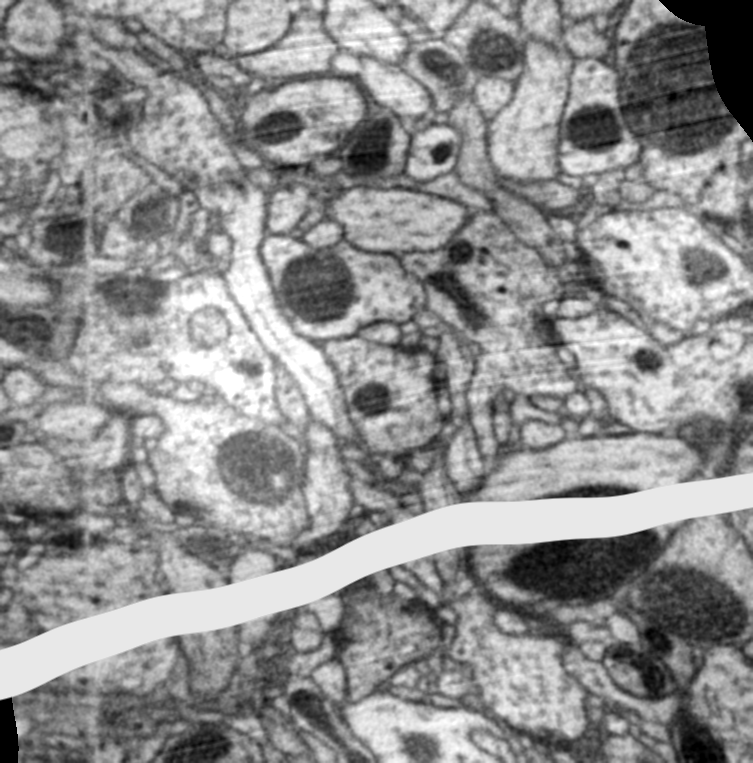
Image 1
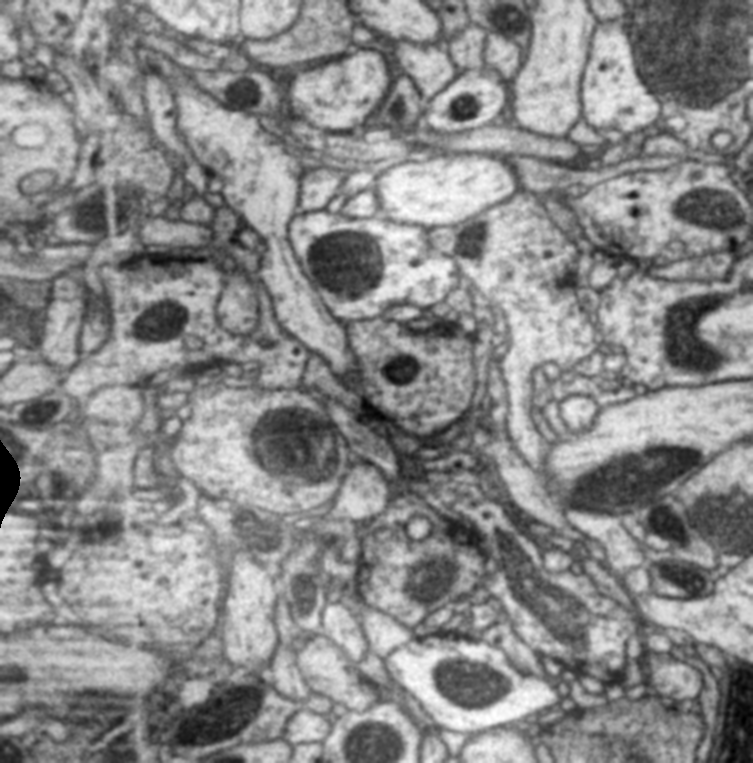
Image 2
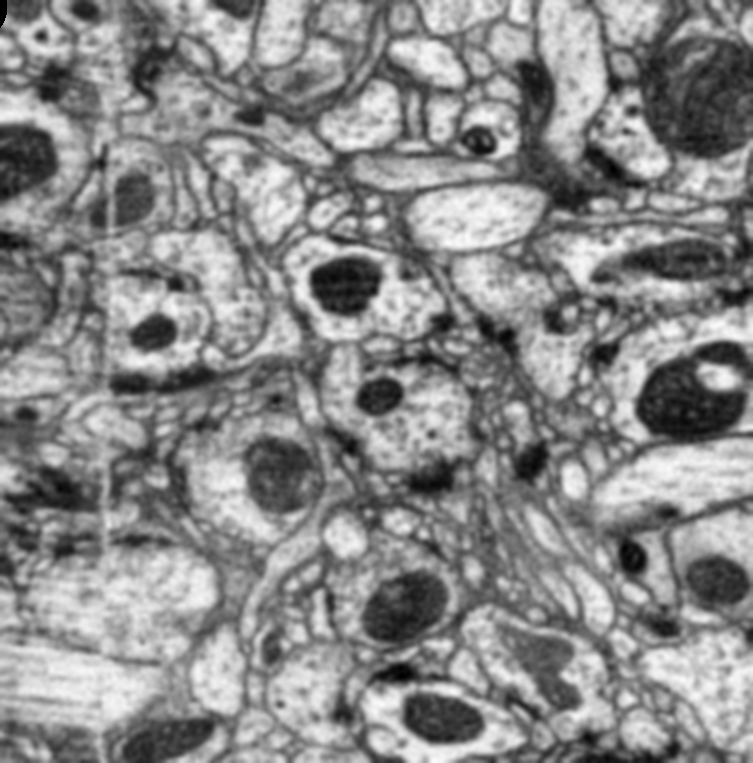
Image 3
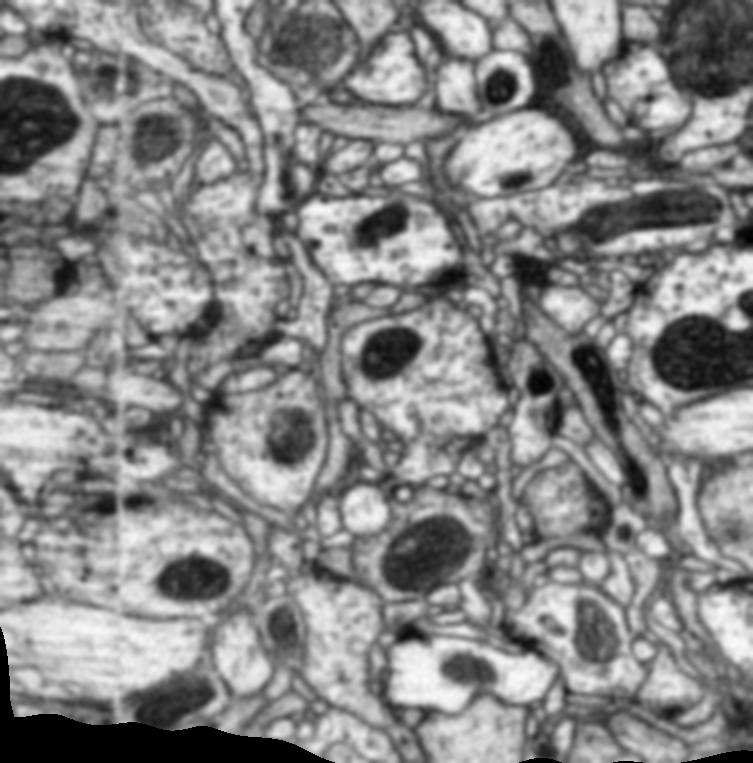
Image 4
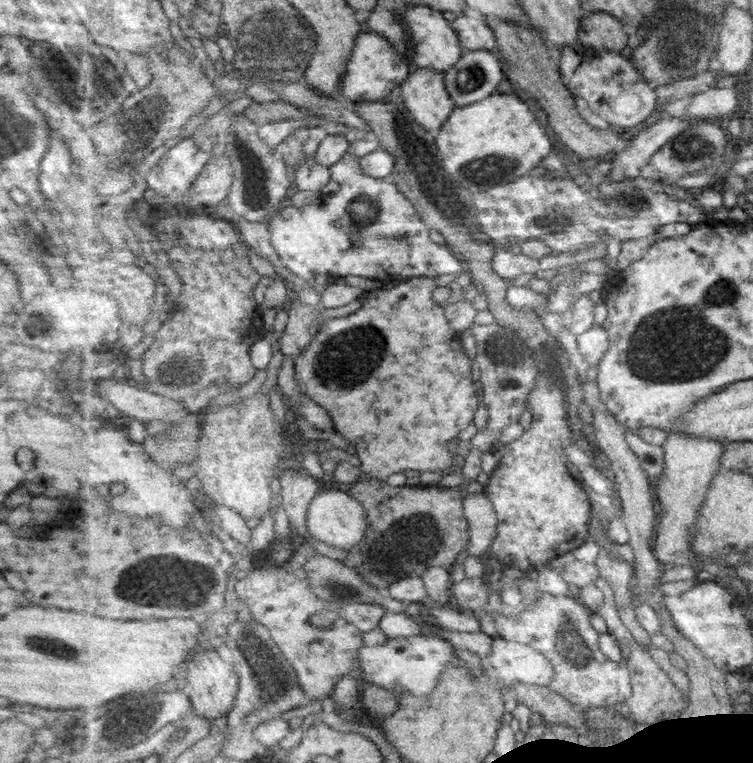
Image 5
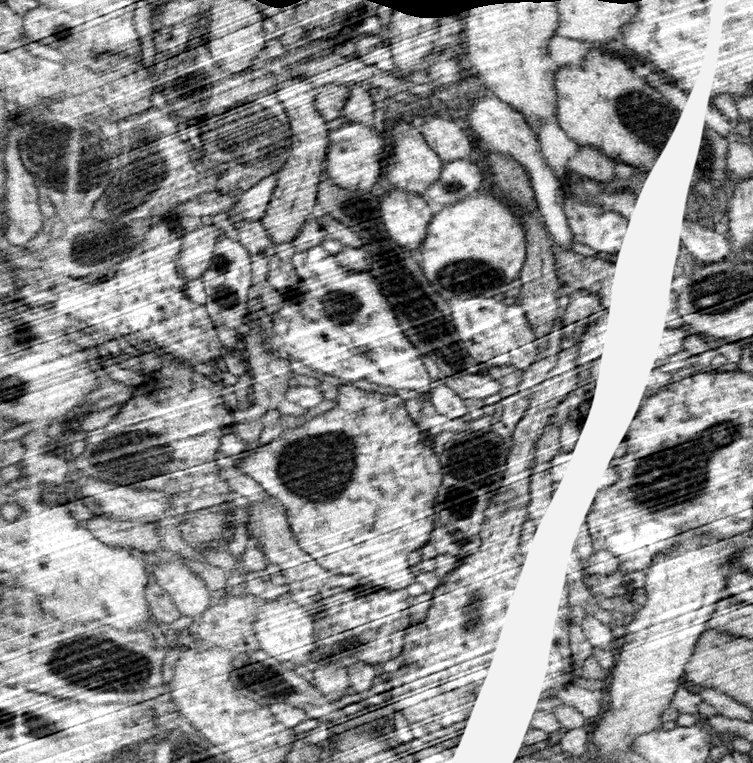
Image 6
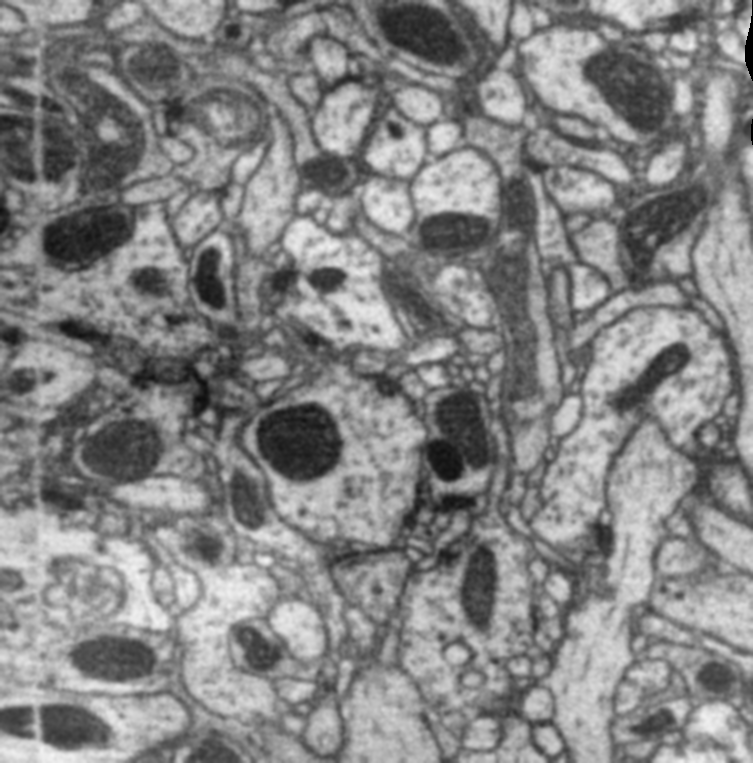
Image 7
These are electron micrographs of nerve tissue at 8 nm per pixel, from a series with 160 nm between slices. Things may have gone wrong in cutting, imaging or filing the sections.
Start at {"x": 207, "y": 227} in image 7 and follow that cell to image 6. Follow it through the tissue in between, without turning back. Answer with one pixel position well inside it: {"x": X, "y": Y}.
{"x": 199, "y": 246}

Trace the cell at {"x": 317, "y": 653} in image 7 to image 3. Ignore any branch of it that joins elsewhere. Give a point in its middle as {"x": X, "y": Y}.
{"x": 347, "y": 537}

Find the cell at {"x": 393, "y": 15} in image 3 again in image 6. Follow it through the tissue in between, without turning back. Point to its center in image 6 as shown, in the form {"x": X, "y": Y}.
{"x": 331, "y": 102}

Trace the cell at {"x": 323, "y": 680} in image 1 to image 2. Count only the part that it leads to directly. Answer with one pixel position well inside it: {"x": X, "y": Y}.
{"x": 386, "y": 634}

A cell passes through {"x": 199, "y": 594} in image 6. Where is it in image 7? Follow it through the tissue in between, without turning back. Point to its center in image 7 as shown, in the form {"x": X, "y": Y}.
{"x": 188, "y": 588}

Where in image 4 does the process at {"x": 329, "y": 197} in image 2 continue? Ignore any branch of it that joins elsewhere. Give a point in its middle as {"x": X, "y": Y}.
{"x": 360, "y": 153}

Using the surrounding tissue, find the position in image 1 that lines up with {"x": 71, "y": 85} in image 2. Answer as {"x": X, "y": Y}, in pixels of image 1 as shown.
{"x": 55, "y": 93}

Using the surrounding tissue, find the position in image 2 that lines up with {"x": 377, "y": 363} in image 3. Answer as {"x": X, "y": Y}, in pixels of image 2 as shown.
{"x": 387, "y": 331}

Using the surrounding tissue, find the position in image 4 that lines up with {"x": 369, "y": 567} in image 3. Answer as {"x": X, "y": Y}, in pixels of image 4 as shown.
{"x": 385, "y": 521}

